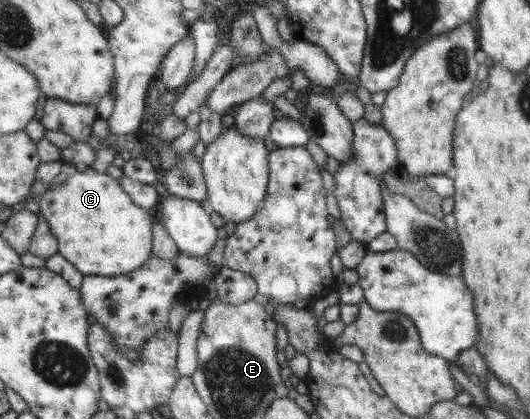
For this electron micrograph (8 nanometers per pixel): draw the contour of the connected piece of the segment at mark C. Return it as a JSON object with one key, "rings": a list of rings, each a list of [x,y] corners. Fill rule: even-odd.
{"rings":[[[87,168],[68,177],[62,184],[45,191],[35,203],[34,208],[50,225],[58,239],[59,254],[64,255],[84,275],[118,276],[131,273],[148,261],[154,251],[154,223],[157,213],[146,210],[133,201],[132,195],[125,191],[120,180],[111,175],[97,173]]]}

